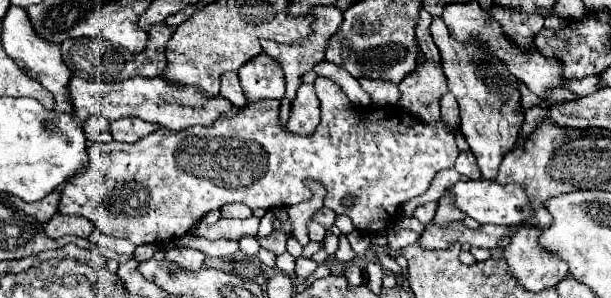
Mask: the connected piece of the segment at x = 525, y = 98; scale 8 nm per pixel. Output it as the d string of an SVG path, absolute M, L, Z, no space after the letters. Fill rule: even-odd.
M520 83L520 94L522 94L522 110L526 110L526 108L531 108L535 105L546 106L546 102L538 101L538 98L530 92L529 88L526 88L524 83ZM532 100L535 102L531 102Z

